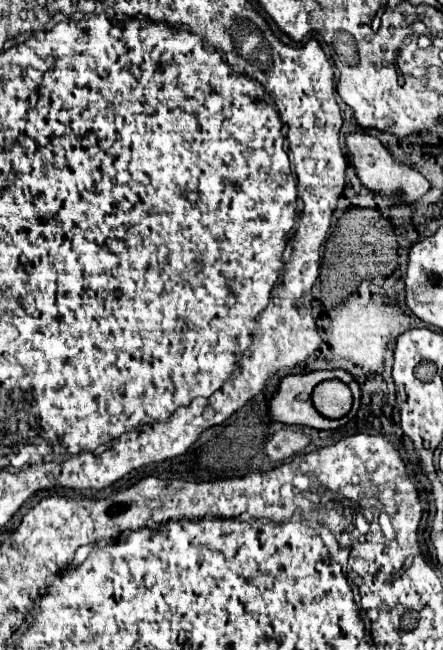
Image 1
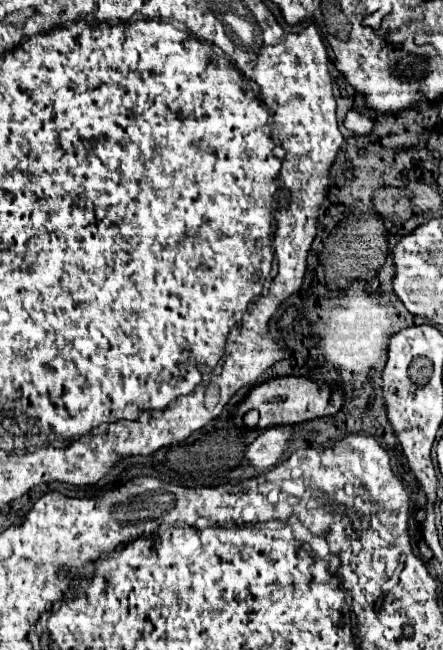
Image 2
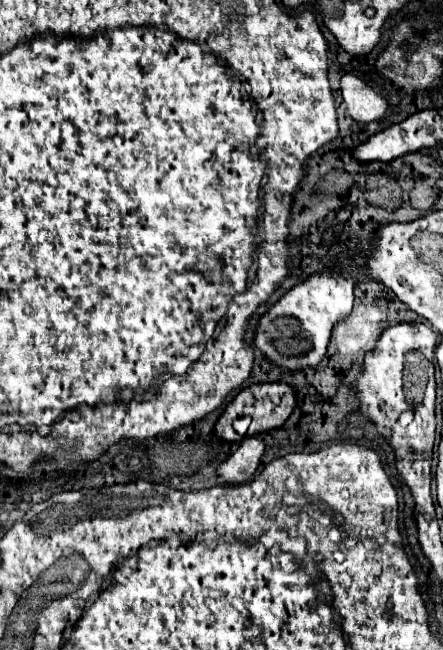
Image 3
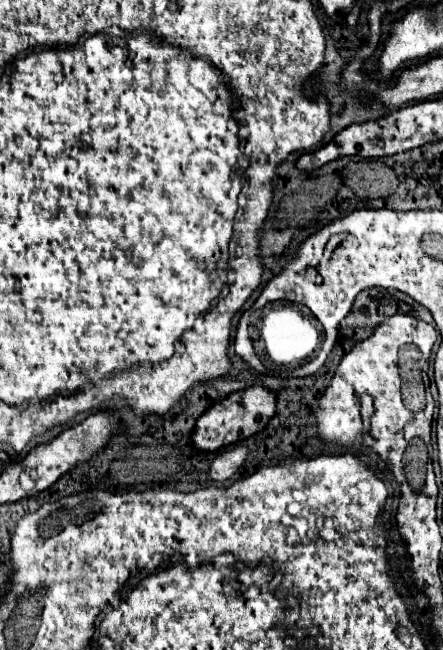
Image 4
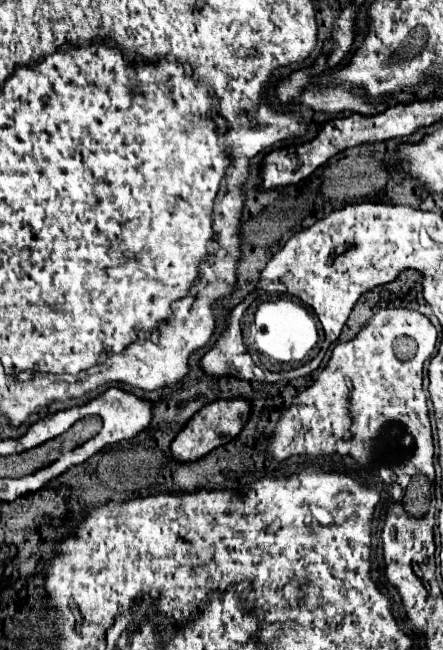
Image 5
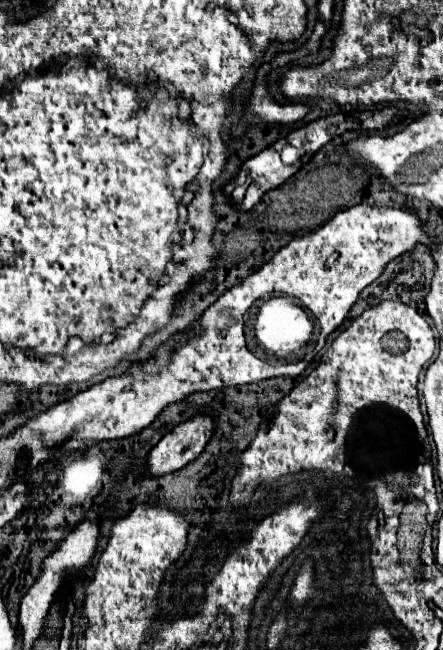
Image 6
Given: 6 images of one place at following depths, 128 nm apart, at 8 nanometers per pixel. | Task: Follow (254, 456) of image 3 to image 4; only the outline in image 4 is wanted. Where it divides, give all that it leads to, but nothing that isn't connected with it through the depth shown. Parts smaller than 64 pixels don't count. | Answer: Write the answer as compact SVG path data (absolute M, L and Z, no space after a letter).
M238 446L234 450L228 450L224 454L220 454L214 462L212 462L212 468L210 468L210 478L216 480L216 482L226 482L230 480L246 462L248 458L248 448L244 446Z

